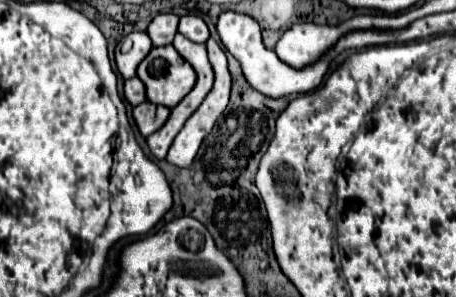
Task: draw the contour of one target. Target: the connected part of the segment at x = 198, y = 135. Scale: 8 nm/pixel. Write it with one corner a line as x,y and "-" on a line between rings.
209,38
207,40
207,52
209,52
209,60
211,60
211,66
213,66
213,72
215,72
215,84
211,88
211,92
205,96
203,104
191,114
191,118
185,122
183,130
177,134
177,138
173,140
171,148
169,148
169,154
167,154
167,162
175,164
175,166
191,166
191,160
197,156
197,150
201,148
205,136
213,130
217,118
223,114
223,110
227,108
229,104
229,96
231,96
231,74
229,74
229,68
227,68
227,58
225,58
225,52
219,48
219,44

